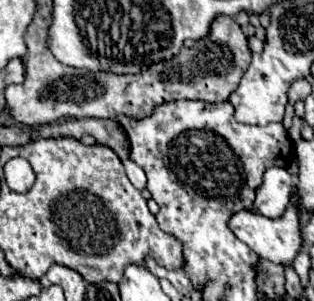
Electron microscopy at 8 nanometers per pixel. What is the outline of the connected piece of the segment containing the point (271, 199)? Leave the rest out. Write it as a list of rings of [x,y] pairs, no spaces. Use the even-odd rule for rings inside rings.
[[[272,167],[264,173],[264,183],[256,191],[254,209],[266,217],[280,217],[290,203],[290,191],[294,187],[294,177],[282,169]]]

